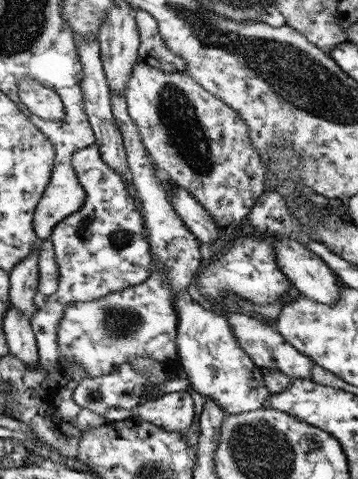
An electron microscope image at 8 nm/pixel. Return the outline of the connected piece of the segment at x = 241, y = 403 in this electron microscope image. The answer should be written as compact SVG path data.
M180 291L175 296L175 311L178 315L177 349L179 364L182 365L183 370L188 375L188 381L192 384L193 389L204 398L209 398L221 406L226 416L250 412L259 408L270 408L269 396L271 392L264 386L263 370L256 366L240 348L226 317L203 308L190 297L188 291Z

